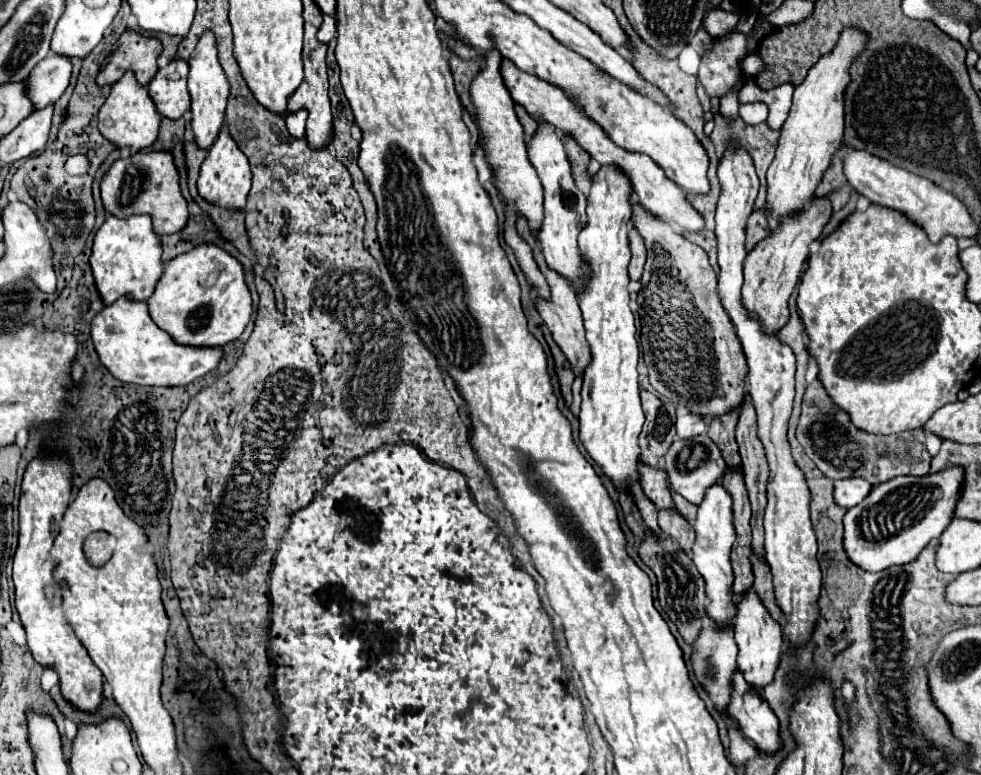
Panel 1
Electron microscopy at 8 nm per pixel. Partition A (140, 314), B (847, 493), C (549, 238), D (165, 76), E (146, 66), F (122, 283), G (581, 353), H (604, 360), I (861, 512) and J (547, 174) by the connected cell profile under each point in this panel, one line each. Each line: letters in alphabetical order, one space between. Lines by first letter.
A
B
C J
D
E
F
G
H
I

